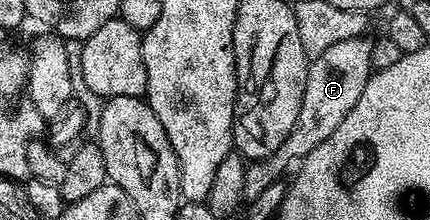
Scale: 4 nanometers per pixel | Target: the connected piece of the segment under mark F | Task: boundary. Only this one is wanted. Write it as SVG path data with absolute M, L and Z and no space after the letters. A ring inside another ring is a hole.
M368 37L352 38L343 40L340 44L335 44L323 52L323 56L312 59L307 72L307 88L303 88L303 104L299 104L299 120L295 120L295 128L275 148L275 152L266 158L259 158L250 161L245 168L245 180L243 182L243 196L246 203L255 200L263 188L267 188L272 182L282 179L285 170L292 171L311 152L343 124L343 119L347 117L347 112L355 108L363 88L367 88L367 80L373 73L371 64L371 48L373 42Z

